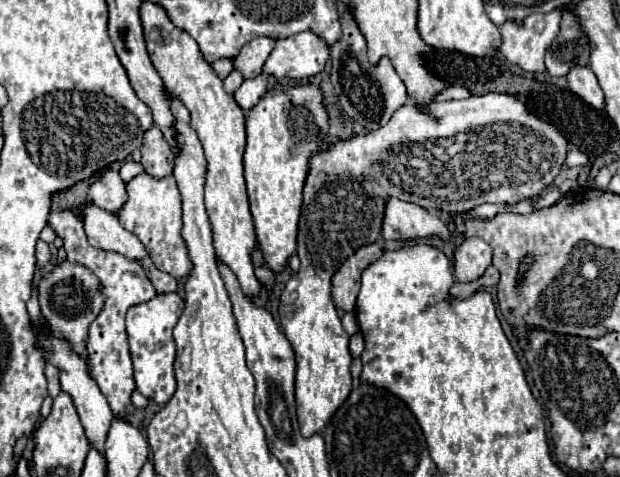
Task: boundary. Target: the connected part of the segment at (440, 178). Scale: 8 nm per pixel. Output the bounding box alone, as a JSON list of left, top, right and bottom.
[280,93,568,437]

